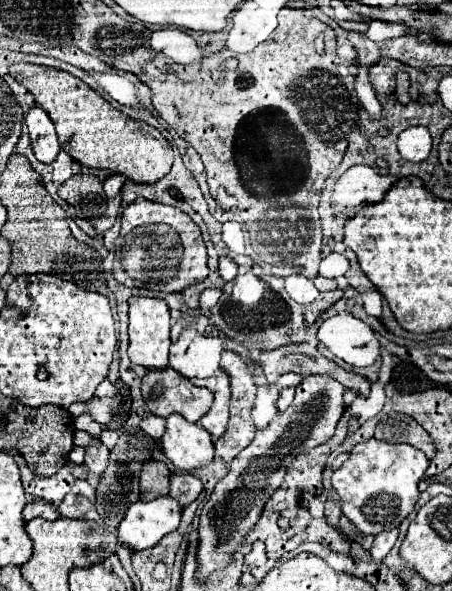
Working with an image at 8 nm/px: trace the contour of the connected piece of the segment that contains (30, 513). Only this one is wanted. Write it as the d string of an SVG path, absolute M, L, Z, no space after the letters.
M37 499L37 501L27 503L25 509L23 509L23 519L25 519L27 523L29 523L31 519L35 519L35 517L43 517L43 519L55 521L55 519L59 517L59 513L57 513L55 505L47 503L47 501L43 501L43 499Z

